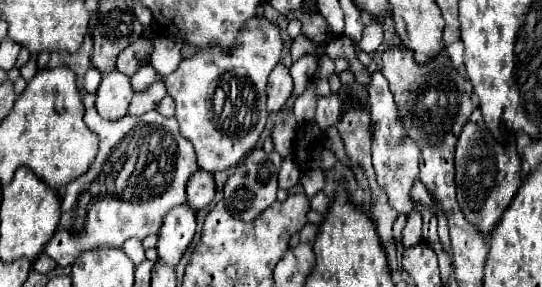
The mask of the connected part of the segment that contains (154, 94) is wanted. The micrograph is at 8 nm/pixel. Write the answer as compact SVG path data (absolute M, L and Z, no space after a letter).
M162 77L152 83L152 87L148 87L146 91L140 91L140 93L134 93L132 97L132 103L130 103L130 109L128 109L128 115L144 115L146 111L150 109L156 109L156 105L162 101L162 97L166 95L166 87L164 87L164 81Z

